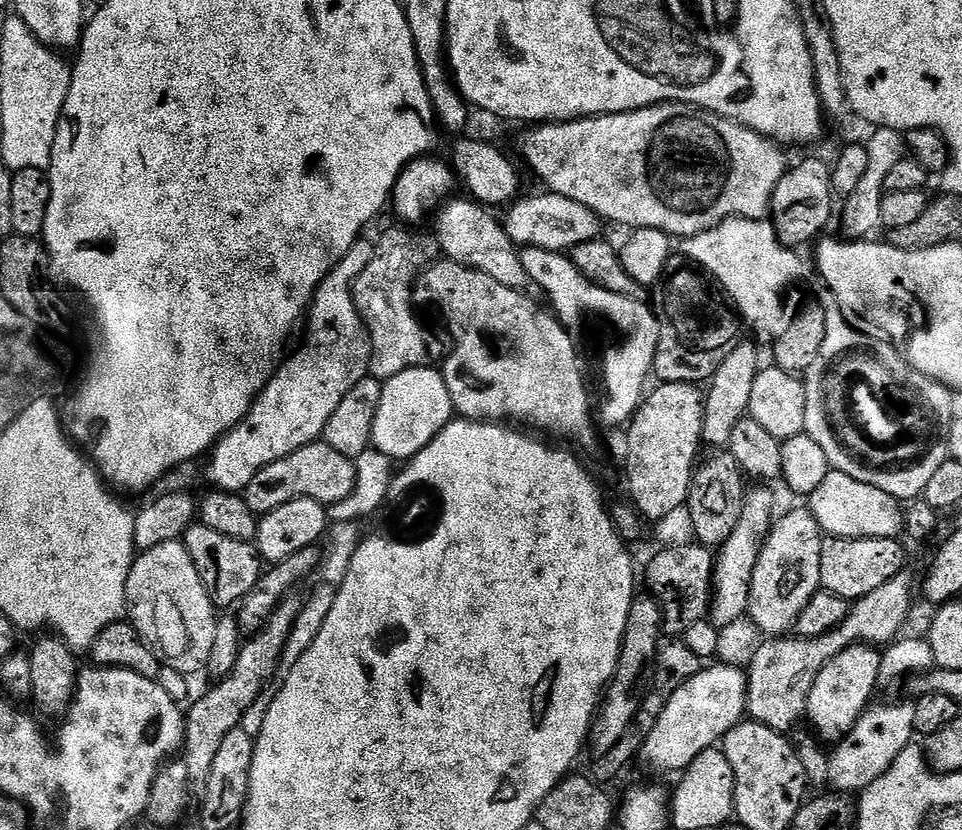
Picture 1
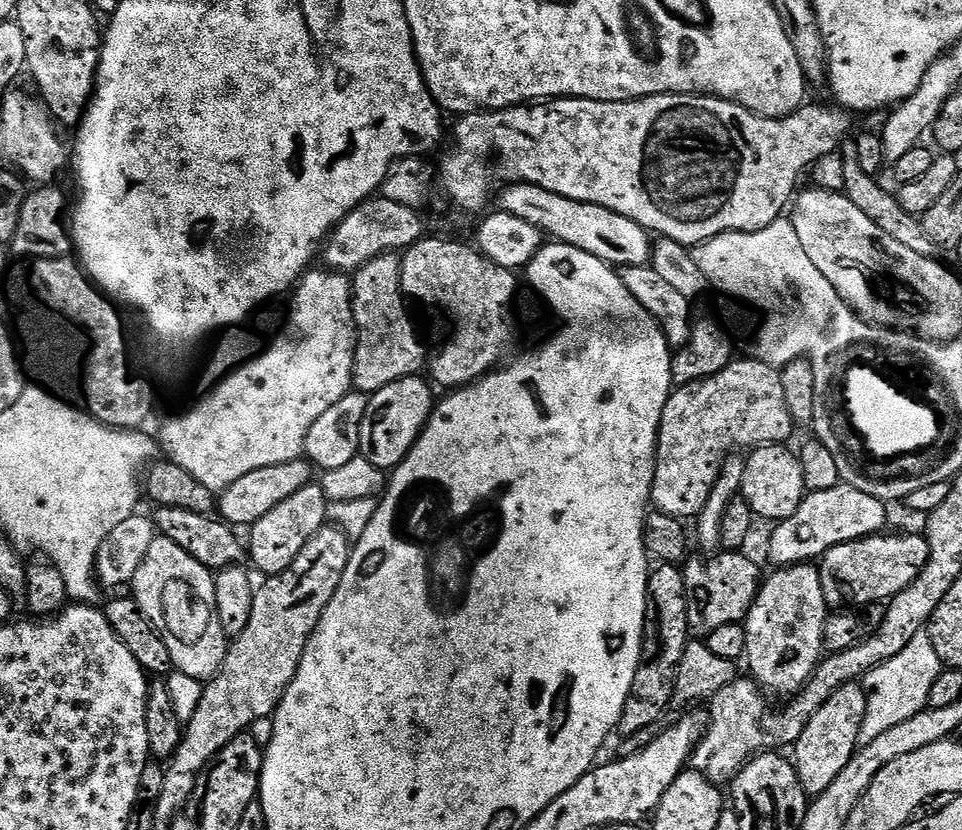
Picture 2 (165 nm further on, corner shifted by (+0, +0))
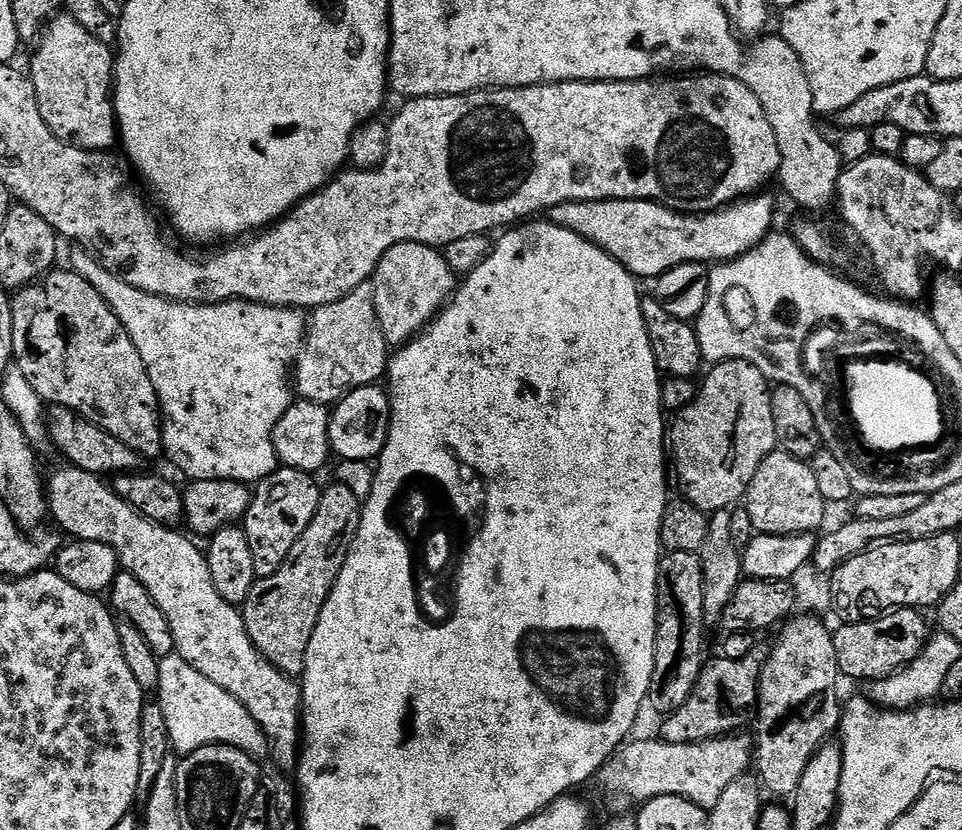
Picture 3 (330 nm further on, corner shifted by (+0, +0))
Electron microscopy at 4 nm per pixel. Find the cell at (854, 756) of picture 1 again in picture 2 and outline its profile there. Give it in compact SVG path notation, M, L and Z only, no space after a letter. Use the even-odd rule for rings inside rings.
M922 631L914 634L913 640L900 653L894 654L890 662L882 662L882 666L874 666L874 670L867 672L862 678L862 687L866 694L866 718L862 718L861 745L874 742L874 738L878 738L885 730L890 730L891 727L906 722L906 718L914 718L914 714L924 711L928 707L930 686L934 686L934 678L938 678L940 671L942 671L942 665L938 654L934 651L927 631Z

